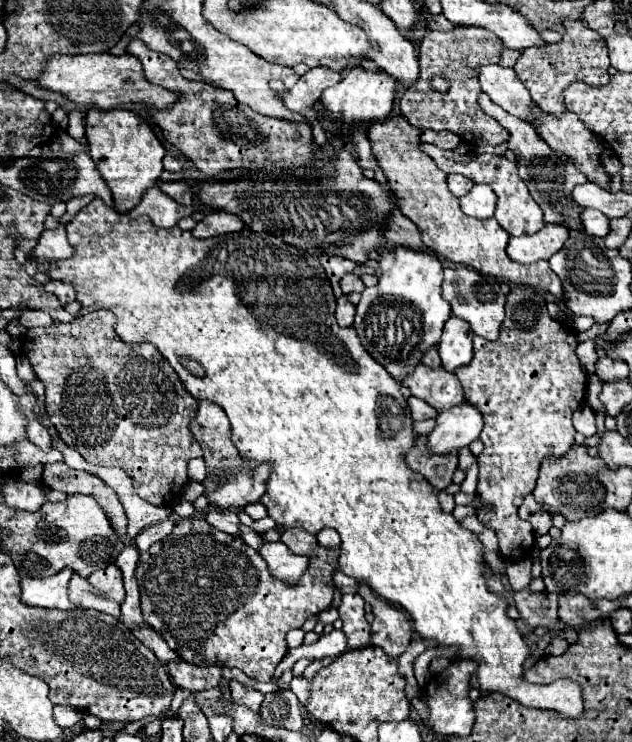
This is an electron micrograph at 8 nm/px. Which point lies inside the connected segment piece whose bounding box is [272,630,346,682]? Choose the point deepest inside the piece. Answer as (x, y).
(331, 644)

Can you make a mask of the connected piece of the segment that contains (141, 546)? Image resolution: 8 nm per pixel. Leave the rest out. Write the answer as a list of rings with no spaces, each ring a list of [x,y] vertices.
[[[164,520],[164,522],[158,522],[158,524],[154,524],[154,526],[144,528],[144,530],[136,536],[136,546],[138,546],[138,550],[140,550],[140,552],[148,550],[154,542],[162,540],[164,536],[168,536],[168,534],[170,534],[170,528],[174,528],[174,522],[172,522],[172,520]]]

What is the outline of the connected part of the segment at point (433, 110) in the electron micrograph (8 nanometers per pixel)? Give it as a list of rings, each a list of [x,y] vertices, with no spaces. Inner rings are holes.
[[[456,26],[454,32],[438,32],[438,30],[430,32],[428,30],[422,44],[420,44],[420,54],[418,54],[420,78],[412,86],[412,90],[430,92],[432,76],[442,74],[450,84],[450,92],[444,94],[442,100],[422,100],[422,102],[418,102],[418,116],[422,118],[422,122],[414,122],[414,126],[424,128],[424,130],[426,128],[430,128],[430,130],[452,130],[462,138],[464,144],[470,144],[470,146],[504,144],[510,138],[508,130],[502,128],[492,116],[482,112],[482,108],[478,104],[478,96],[482,92],[480,82],[478,82],[478,68],[484,66],[484,64],[498,64],[502,50],[504,50],[502,40],[496,34],[492,34],[484,28]]]

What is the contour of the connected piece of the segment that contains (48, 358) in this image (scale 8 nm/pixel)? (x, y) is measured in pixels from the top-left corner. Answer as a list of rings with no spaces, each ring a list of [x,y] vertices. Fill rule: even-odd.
[[[90,312],[86,316],[78,316],[74,318],[74,322],[70,324],[62,324],[62,322],[54,322],[54,330],[52,328],[30,328],[24,336],[24,352],[26,358],[32,364],[32,370],[36,374],[36,378],[46,386],[46,414],[52,420],[52,424],[56,426],[60,438],[74,450],[78,450],[86,462],[94,464],[94,466],[120,466],[132,480],[134,490],[140,498],[148,500],[150,504],[156,506],[172,506],[176,500],[182,498],[182,488],[188,482],[186,476],[186,466],[192,458],[200,458],[202,456],[202,448],[198,444],[198,440],[192,436],[190,432],[190,422],[196,416],[198,410],[198,400],[192,398],[186,388],[182,386],[178,374],[174,372],[174,368],[162,358],[162,354],[158,354],[158,350],[150,344],[126,344],[118,338],[118,334],[114,334],[114,316],[110,312]]]

